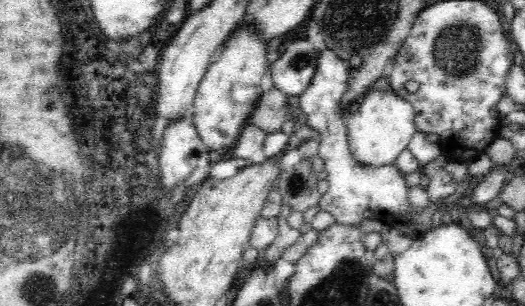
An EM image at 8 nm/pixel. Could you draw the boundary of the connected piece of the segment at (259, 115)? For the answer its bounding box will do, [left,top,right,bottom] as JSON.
[248,87,291,134]

